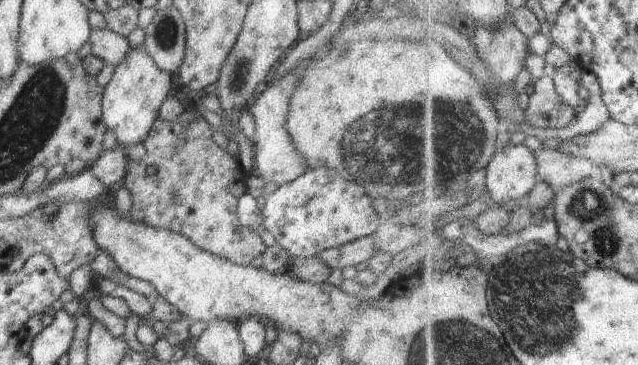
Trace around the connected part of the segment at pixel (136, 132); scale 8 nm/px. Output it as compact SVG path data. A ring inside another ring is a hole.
M132 46L124 61L114 67L114 75L104 87L101 111L108 131L116 136L122 150L142 143L148 137L154 121L159 118L162 103L173 93L172 76L158 69L154 61L142 50Z

